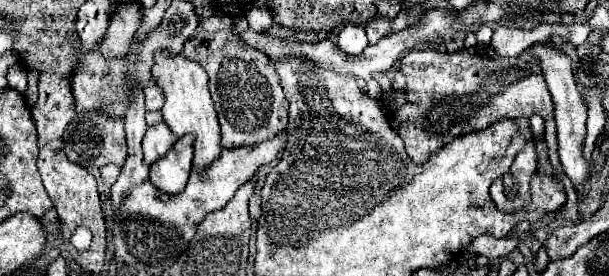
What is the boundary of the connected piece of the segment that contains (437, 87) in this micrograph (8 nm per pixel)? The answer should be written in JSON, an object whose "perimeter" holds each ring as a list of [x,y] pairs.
{"perimeter":[[[463,47],[455,53],[441,53],[439,49],[413,49],[401,59],[401,73],[407,79],[407,105],[399,111],[389,111],[389,123],[405,143],[405,151],[413,163],[425,163],[441,145],[451,143],[455,137],[477,131],[477,127],[489,127],[501,119],[541,115],[553,117],[553,101],[547,89],[541,63],[533,55],[533,47],[525,49],[519,57],[501,57],[477,47]]]}

